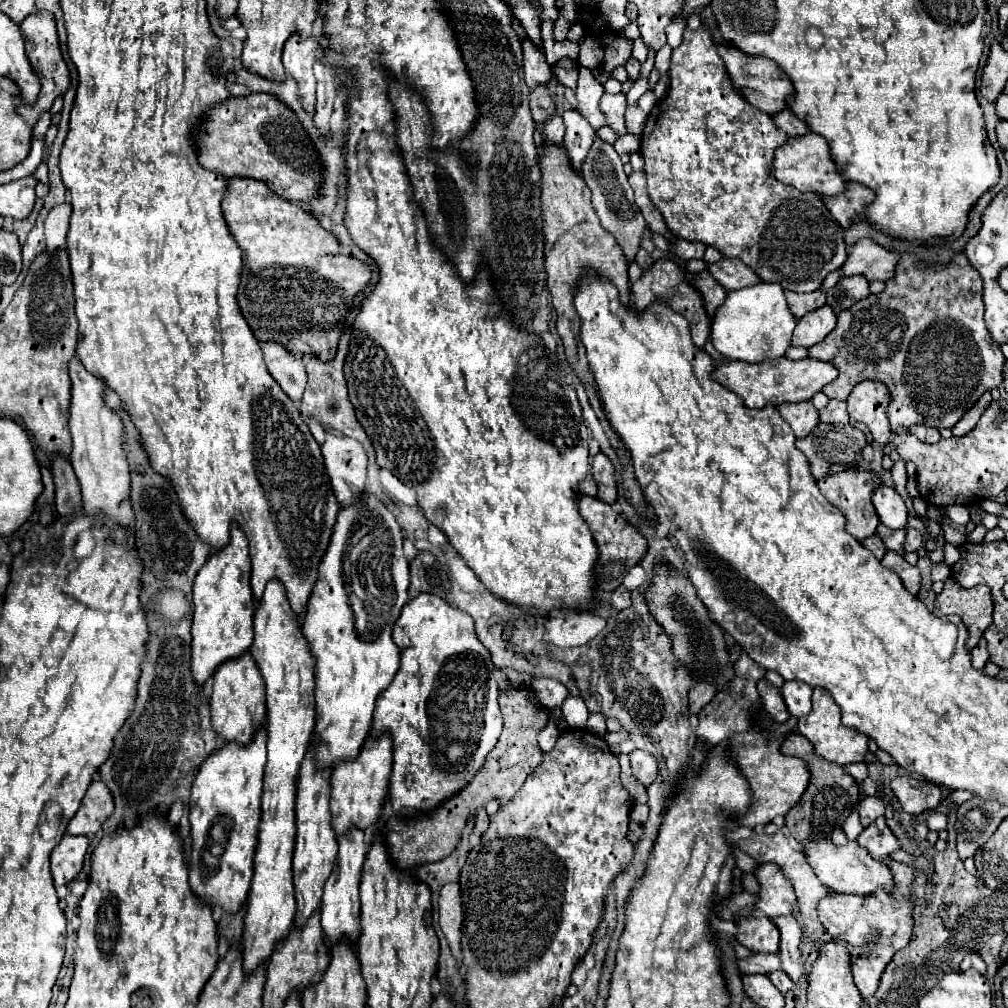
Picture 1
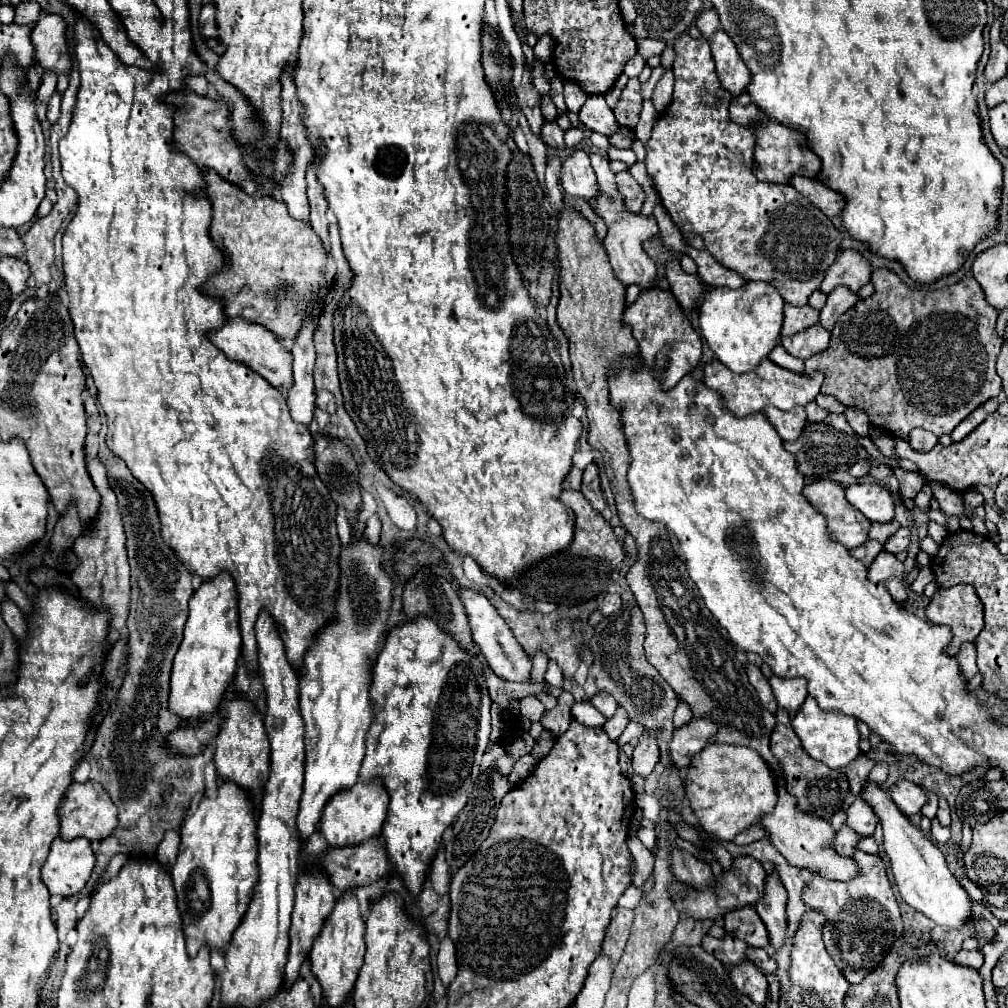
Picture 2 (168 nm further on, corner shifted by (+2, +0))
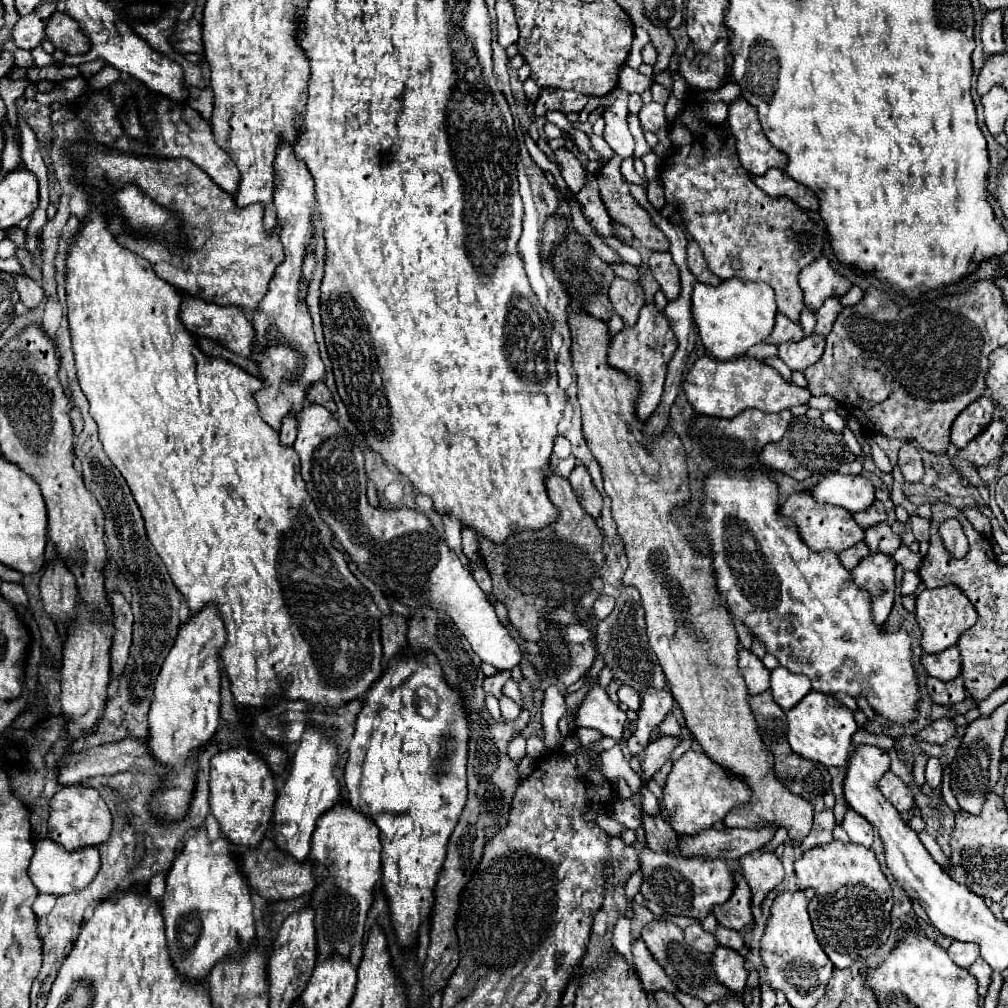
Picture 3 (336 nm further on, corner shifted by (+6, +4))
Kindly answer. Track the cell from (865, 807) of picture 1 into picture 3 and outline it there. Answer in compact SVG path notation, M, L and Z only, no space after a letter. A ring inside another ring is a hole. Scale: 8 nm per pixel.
M847 809L841 827L847 831L847 835L849 835L849 839L853 843L871 847L871 843L873 843L873 827L863 815L857 815L853 809Z

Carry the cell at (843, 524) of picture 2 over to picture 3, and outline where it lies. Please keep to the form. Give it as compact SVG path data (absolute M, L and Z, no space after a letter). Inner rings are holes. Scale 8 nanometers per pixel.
M797 491L791 493L789 499L783 503L781 507L783 515L793 517L797 523L797 529L801 533L801 537L805 539L805 543L813 549L813 551L835 551L841 553L853 545L857 545L859 541L865 539L865 531L855 523L853 513L849 513L843 507L837 505L829 505L829 503L819 503L809 491Z

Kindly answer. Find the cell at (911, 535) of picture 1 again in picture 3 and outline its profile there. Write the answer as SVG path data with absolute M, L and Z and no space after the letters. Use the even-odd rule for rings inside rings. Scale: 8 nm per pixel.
M879 523L877 527L869 527L865 531L865 543L869 545L871 553L893 555L901 545L901 537L893 533L887 523Z

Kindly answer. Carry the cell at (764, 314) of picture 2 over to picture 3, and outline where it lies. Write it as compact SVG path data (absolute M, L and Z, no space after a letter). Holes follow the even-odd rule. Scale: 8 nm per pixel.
M729 279L729 281L723 281L721 285L717 285L717 287L697 283L695 289L693 289L691 301L693 301L691 311L693 311L695 325L699 329L701 341L705 345L705 349L721 361L737 359L737 357L745 355L749 347L765 341L769 337L769 333L773 331L773 325L775 325L775 313L777 313L775 293L767 283L753 283L753 281L741 281L741 279Z

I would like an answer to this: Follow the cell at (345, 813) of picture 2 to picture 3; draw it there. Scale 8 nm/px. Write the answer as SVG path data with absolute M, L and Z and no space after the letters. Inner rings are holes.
M347 801L335 803L335 807L317 819L309 859L319 865L317 877L327 877L321 887L315 889L311 899L317 927L317 961L327 959L333 951L349 955L351 947L363 941L365 917L373 903L373 891L379 881L379 853L381 843L375 821L363 811L355 811Z

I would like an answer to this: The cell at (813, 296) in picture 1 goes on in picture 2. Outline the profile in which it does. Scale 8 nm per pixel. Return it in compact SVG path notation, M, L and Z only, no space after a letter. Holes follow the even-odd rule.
M785 305L785 319L783 319L781 337L789 337L789 335L795 335L795 333L801 333L801 331L813 327L817 321L819 321L819 311L811 309L809 305L805 305L805 307Z

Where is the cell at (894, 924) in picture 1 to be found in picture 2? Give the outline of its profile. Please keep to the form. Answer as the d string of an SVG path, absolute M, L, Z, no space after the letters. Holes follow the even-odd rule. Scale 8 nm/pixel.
M857 851L851 859L857 863L859 873L849 883L829 881L813 873L811 883L805 885L803 903L825 915L823 941L831 959L849 983L861 983L901 937L903 921L881 857Z

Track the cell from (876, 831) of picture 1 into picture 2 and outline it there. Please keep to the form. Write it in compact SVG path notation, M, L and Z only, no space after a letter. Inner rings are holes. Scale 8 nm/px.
M843 825L837 833L835 833L835 839L833 839L833 849L839 853L839 855L853 855L855 853L855 845L861 837L857 833L853 833L847 825Z

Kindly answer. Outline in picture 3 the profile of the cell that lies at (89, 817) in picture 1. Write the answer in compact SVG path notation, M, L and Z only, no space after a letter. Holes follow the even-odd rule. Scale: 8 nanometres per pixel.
M61 785L51 799L49 811L49 837L61 843L65 849L75 851L85 845L99 845L109 839L111 833L111 813L97 789L85 785Z

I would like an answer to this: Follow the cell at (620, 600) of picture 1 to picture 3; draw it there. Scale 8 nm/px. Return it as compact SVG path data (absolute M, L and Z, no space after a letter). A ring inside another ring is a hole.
M599 595L599 599L595 601L595 607L593 607L593 615L601 621L601 619L605 619L613 611L613 605L615 605L615 599L613 597Z

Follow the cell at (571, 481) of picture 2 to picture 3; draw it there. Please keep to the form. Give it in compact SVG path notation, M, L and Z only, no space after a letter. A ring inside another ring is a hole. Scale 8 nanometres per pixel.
M553 457L551 459L551 473L555 475L561 475L561 477L567 477L575 467L575 457L567 457L567 459L557 459Z

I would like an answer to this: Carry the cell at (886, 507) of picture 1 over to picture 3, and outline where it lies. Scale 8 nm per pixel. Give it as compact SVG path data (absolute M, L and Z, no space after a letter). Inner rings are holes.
M831 473L829 477L821 479L811 493L817 501L845 507L851 513L867 511L875 503L875 487L863 475Z

